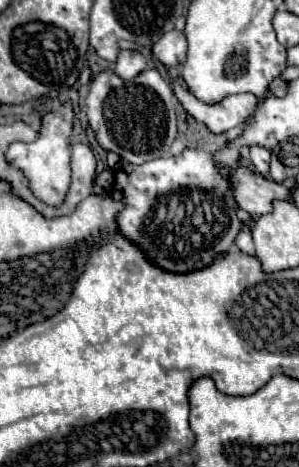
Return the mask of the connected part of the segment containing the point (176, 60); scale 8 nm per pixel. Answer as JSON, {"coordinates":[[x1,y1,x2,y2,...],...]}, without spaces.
{"coordinates":[[177,29,163,35,163,39,159,39,159,43,155,43,153,47,153,57,167,67,181,65,185,61,185,55,187,55,187,39,185,33]]}

